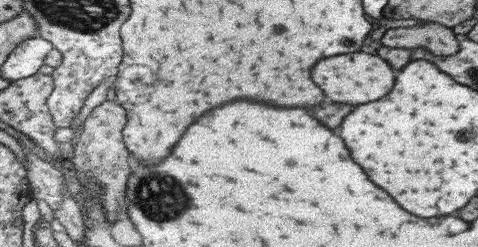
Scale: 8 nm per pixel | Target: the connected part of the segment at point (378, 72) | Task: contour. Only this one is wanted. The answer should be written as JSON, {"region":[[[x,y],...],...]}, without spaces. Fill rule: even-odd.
{"region":[[[354,53],[354,55],[340,55],[324,59],[316,65],[316,83],[324,89],[324,93],[336,103],[350,103],[350,105],[364,105],[370,101],[378,101],[386,97],[396,85],[396,71],[378,55],[370,53]]]}

